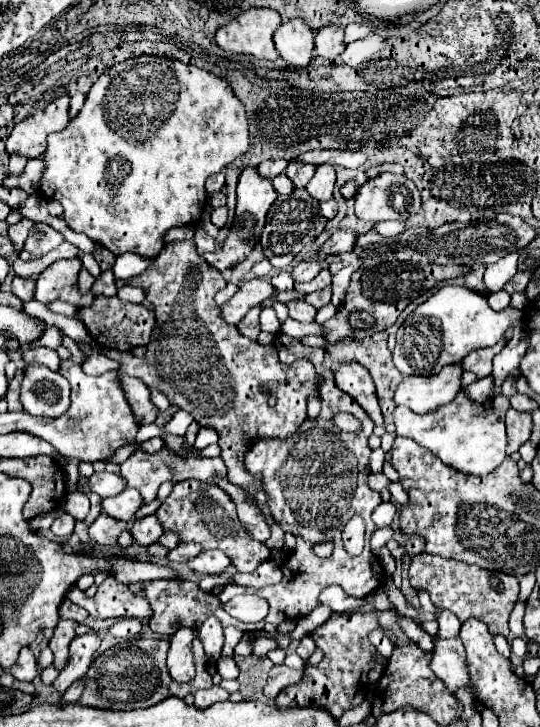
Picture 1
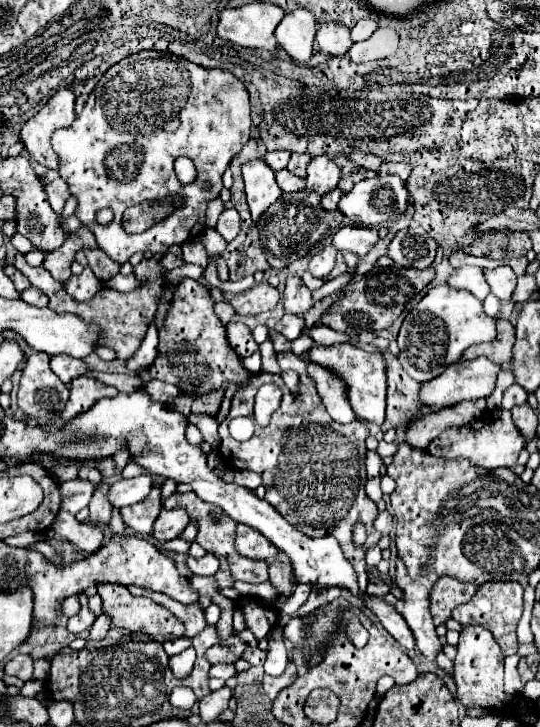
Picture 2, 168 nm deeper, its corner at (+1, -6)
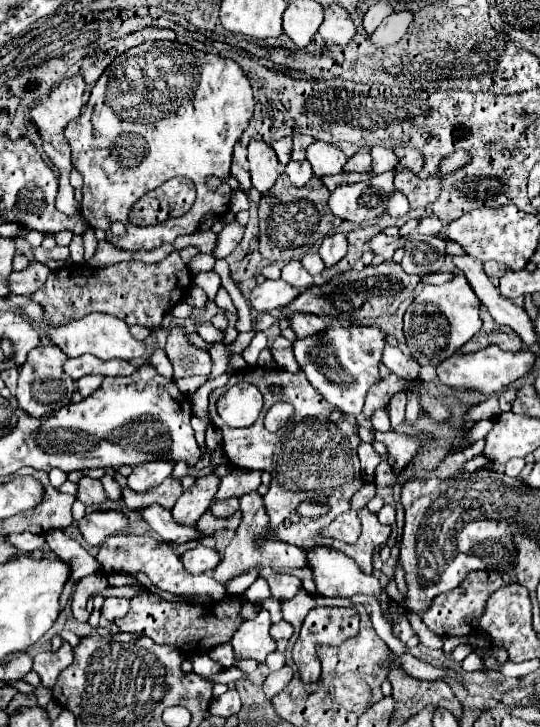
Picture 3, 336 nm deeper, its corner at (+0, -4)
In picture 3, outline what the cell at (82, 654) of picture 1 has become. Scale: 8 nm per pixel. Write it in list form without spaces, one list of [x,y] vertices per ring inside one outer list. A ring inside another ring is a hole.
[[[109,597],[105,599],[103,603],[103,609],[101,609],[101,615],[109,621],[117,619],[117,617],[123,617],[125,613],[129,611],[129,599],[125,597]]]

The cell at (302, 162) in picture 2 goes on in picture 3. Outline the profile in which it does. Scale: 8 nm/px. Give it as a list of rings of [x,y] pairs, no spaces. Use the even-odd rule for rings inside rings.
[[[295,135],[293,137],[293,155],[291,155],[291,159],[303,161],[305,159],[305,149],[307,149],[309,143],[313,143],[313,139],[309,135]]]

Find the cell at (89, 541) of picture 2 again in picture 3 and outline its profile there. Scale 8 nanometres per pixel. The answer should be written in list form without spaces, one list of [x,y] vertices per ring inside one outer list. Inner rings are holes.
[[[121,509],[91,511],[79,521],[79,531],[87,543],[97,545],[111,535],[123,533],[127,525],[129,525],[129,519]]]

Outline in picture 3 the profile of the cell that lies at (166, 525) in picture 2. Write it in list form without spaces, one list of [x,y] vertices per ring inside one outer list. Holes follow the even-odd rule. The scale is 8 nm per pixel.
[[[215,473],[197,477],[195,485],[189,487],[187,491],[183,491],[179,501],[171,509],[173,517],[185,525],[197,523],[199,517],[209,509],[211,501],[215,499],[215,493],[219,489],[219,481],[221,481],[221,477]]]

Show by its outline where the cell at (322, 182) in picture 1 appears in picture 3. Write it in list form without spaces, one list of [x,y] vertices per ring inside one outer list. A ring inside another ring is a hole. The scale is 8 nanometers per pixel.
[[[313,141],[307,147],[307,159],[313,167],[315,177],[325,177],[325,175],[335,175],[343,171],[343,165],[347,163],[347,157],[341,149],[337,149],[331,143],[325,141]]]

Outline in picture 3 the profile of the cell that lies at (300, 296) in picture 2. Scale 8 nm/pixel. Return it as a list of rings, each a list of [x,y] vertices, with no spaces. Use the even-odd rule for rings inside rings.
[[[295,259],[285,263],[285,267],[281,271],[281,279],[299,287],[301,291],[313,287],[313,275],[307,273],[307,269],[301,265],[301,261],[295,261]]]

